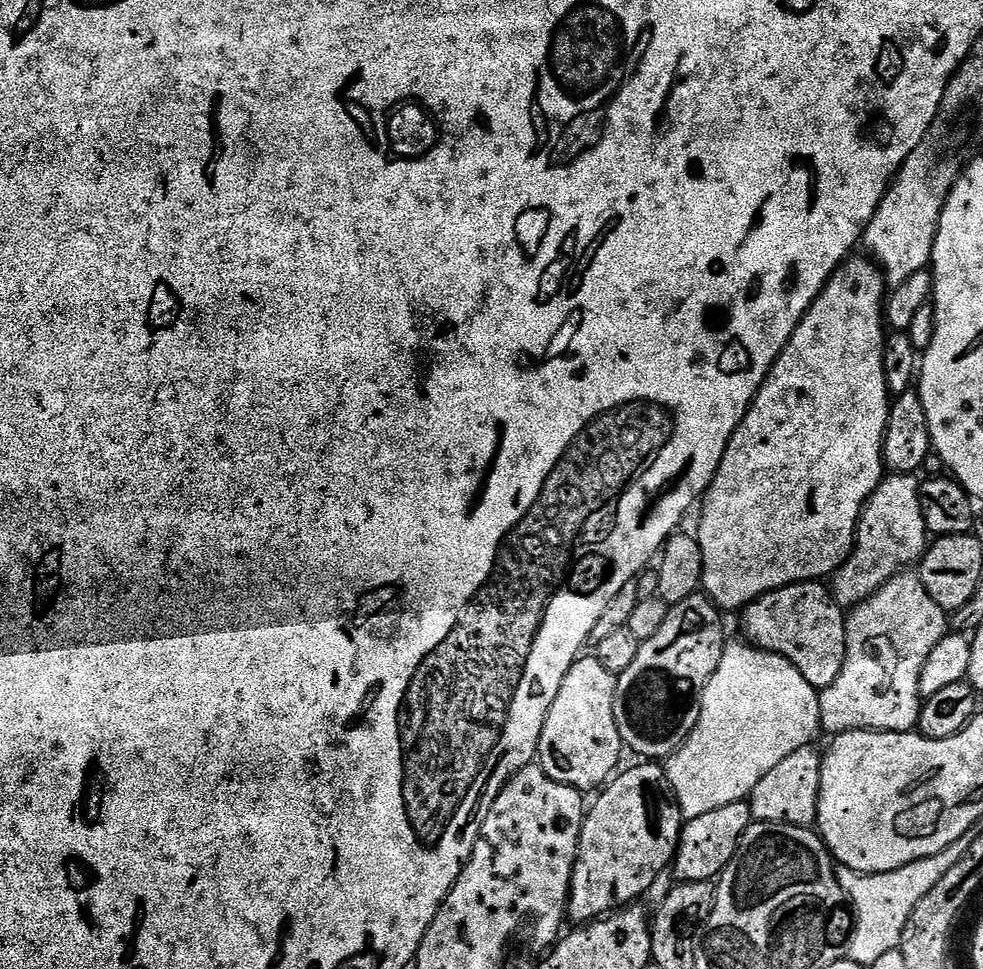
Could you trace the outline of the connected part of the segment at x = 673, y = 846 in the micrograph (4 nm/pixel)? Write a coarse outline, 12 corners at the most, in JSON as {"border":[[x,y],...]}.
{"border":[[644,762],[597,795],[580,834],[573,921],[639,901],[686,817]]}

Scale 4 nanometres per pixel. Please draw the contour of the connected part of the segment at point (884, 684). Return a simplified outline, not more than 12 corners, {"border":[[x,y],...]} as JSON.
{"border":[[896,578],[847,617],[825,733],[910,732],[950,616]]}

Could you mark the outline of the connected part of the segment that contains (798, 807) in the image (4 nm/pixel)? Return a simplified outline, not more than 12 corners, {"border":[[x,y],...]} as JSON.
{"border":[[795,752],[750,797],[772,826],[812,828],[821,753]]}

